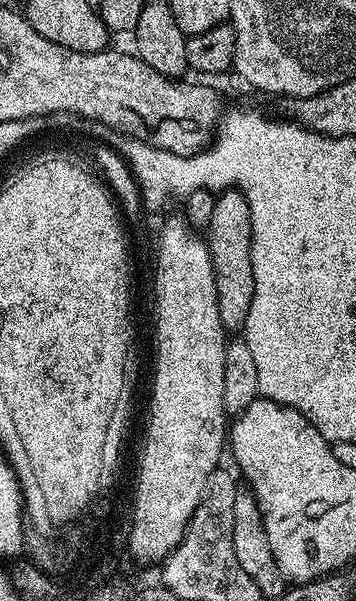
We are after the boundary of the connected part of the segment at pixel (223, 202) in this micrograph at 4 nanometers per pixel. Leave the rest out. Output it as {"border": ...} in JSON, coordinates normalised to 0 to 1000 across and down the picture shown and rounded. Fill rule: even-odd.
{"border":[[[635,316],[610,326],[604,349],[593,349],[581,374],[584,386],[593,443],[604,449],[604,489],[615,496],[615,529],[635,554],[666,556],[688,544],[705,496],[716,489],[716,456],[705,449],[705,349],[677,319]]]}

